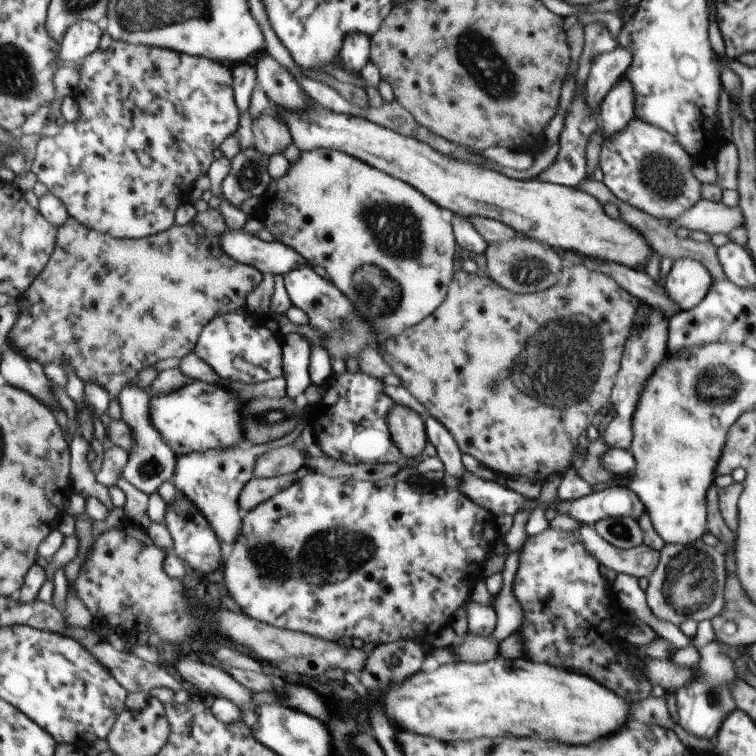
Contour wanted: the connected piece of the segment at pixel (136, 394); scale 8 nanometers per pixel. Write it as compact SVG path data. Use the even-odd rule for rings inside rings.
M128 384L126 390L119 396L119 402L122 406L122 418L134 430L134 450L130 455L130 460L126 470L125 477L148 494L158 492L158 488L164 482L172 482L176 476L176 466L178 466L179 455L172 448L172 444L167 442L164 434L160 432L158 426L152 418L152 401L148 388L144 389L138 384Z

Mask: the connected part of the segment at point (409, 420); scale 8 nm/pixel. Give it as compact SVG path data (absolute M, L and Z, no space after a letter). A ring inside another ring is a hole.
M394 404L388 423L393 443L401 450L404 459L418 459L426 446L427 433L424 432L424 420L418 416L418 412L414 412L414 408Z

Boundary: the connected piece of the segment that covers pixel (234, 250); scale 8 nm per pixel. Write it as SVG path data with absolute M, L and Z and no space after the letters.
M231 230L222 234L222 248L238 261L254 265L263 273L285 277L290 272L308 265L306 258L298 254L298 250L274 240L266 242L248 231Z

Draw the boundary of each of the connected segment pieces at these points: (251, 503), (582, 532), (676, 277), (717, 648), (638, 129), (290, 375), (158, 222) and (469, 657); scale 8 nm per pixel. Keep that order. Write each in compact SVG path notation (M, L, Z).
M296 474L272 478L257 476L242 492L242 498L240 498L241 508L250 512L267 500L275 498L280 492L288 490L296 482L298 482Z
M583 524L578 530L578 537L589 549L590 554L596 556L602 564L606 564L606 568L611 568L617 573L626 573L639 578L650 578L652 572L656 570L659 561L659 551L646 546L644 543L640 546L629 548L628 550L622 550L612 546L609 542L606 542L597 532L592 525Z
M680 258L673 261L663 282L670 300L680 311L686 311L704 302L705 296L713 287L713 275L701 261Z
M717 639L712 640L706 645L698 648L700 653L700 664L698 668L694 669L694 678L690 680L690 684L686 684L676 691L676 706L678 711L678 724L688 732L694 734L698 738L712 738L721 730L726 719L737 710L737 698L734 697L734 688L737 687L739 679L739 669L737 662L730 658L728 650L730 647L722 644Z
M634 116L628 126L614 134L614 138L604 140L598 164L603 172L603 183L618 200L671 223L700 200L702 184L698 182L696 192L696 178L690 172L690 156L694 158L672 133Z
M298 333L285 336L283 341L285 345L285 377L288 380L288 394L296 398L311 385L310 377L308 376L311 342Z
M116 40L108 50L98 48L94 54L91 54L84 61L80 73L81 83L78 86L77 101L80 104L83 119L78 122L67 122L59 134L43 137L38 142L37 157L32 171L40 182L49 187L50 192L54 192L58 198L62 198L66 202L71 216L78 218L88 228L94 228L98 232L104 232L104 234L110 234L120 239L141 239L168 231L176 224L178 208L182 204L186 204L186 200L190 200L196 180L208 174L210 166L216 162L216 150L232 134L237 134L241 127L242 113L237 102L234 71L221 61L215 61L208 57L192 56L174 49Z
M466 633L457 639L452 648L458 660L465 663L480 663L499 656L498 644L494 638L470 636Z

